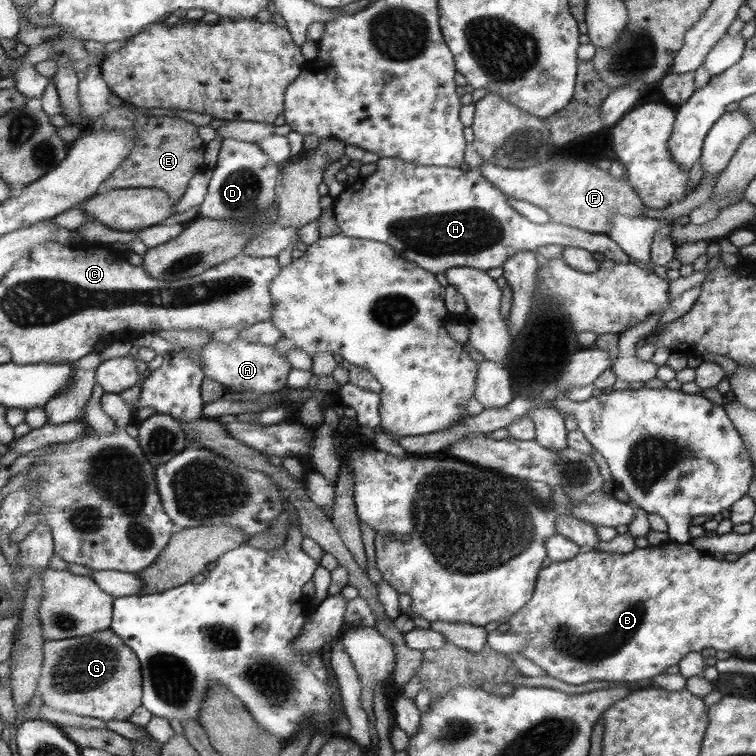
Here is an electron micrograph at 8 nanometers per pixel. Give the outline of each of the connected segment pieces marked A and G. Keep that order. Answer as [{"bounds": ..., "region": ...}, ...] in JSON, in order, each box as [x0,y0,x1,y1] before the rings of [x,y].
[{"bounds":[200,338,289,392],"region":[[[237,338],[228,343],[207,341],[200,348],[200,369],[205,378],[211,378],[221,384],[223,389],[228,388],[233,392],[280,392],[286,388],[286,381],[289,379],[289,364],[278,351],[273,350],[271,346]]]},{"bounds":[36,629,141,720],"region":[[[105,629],[87,636],[45,640],[42,644],[42,667],[36,692],[49,708],[101,720],[128,720],[141,698],[141,666],[134,651],[113,630]]]}]

